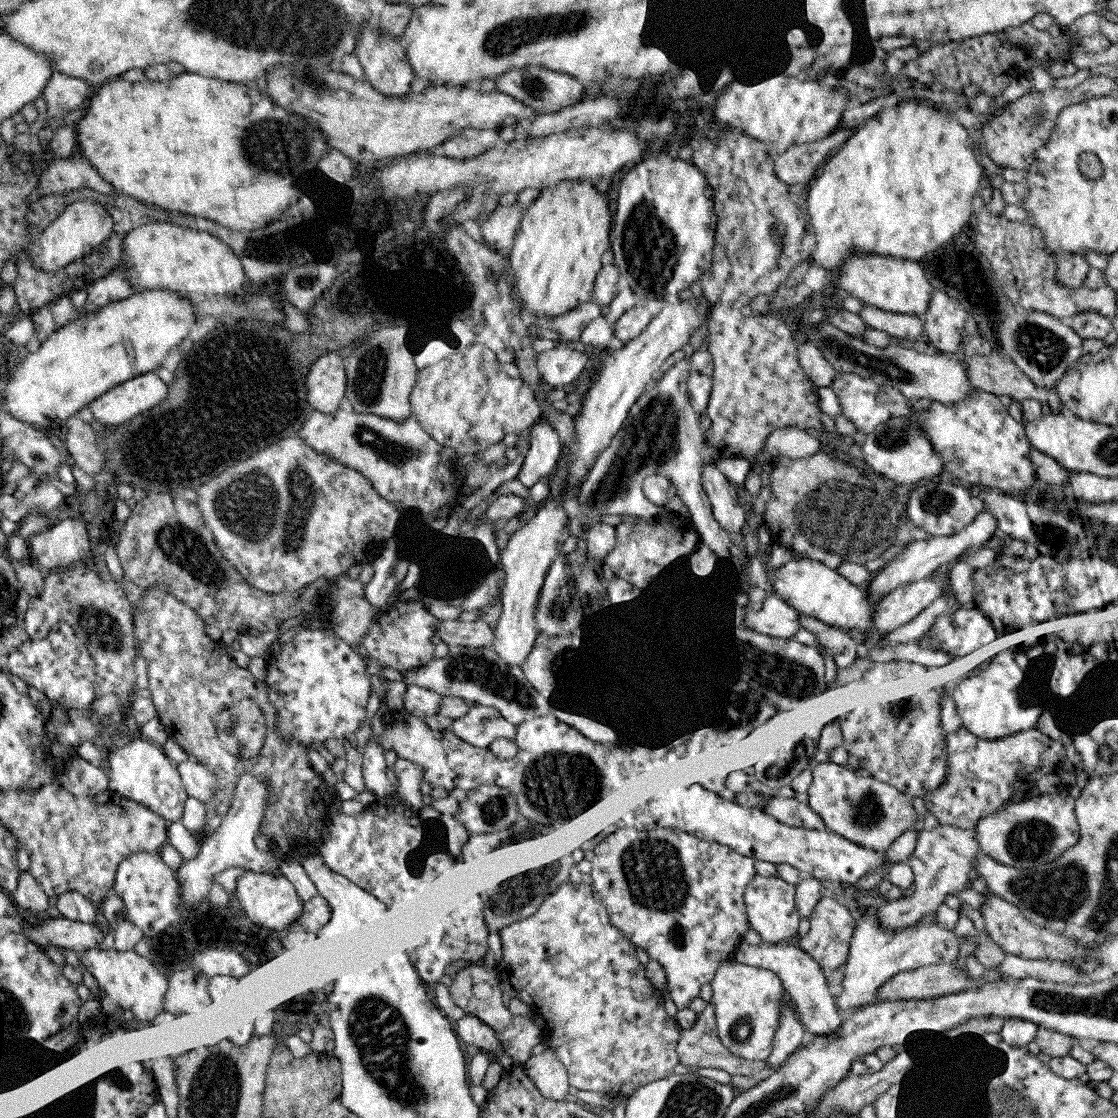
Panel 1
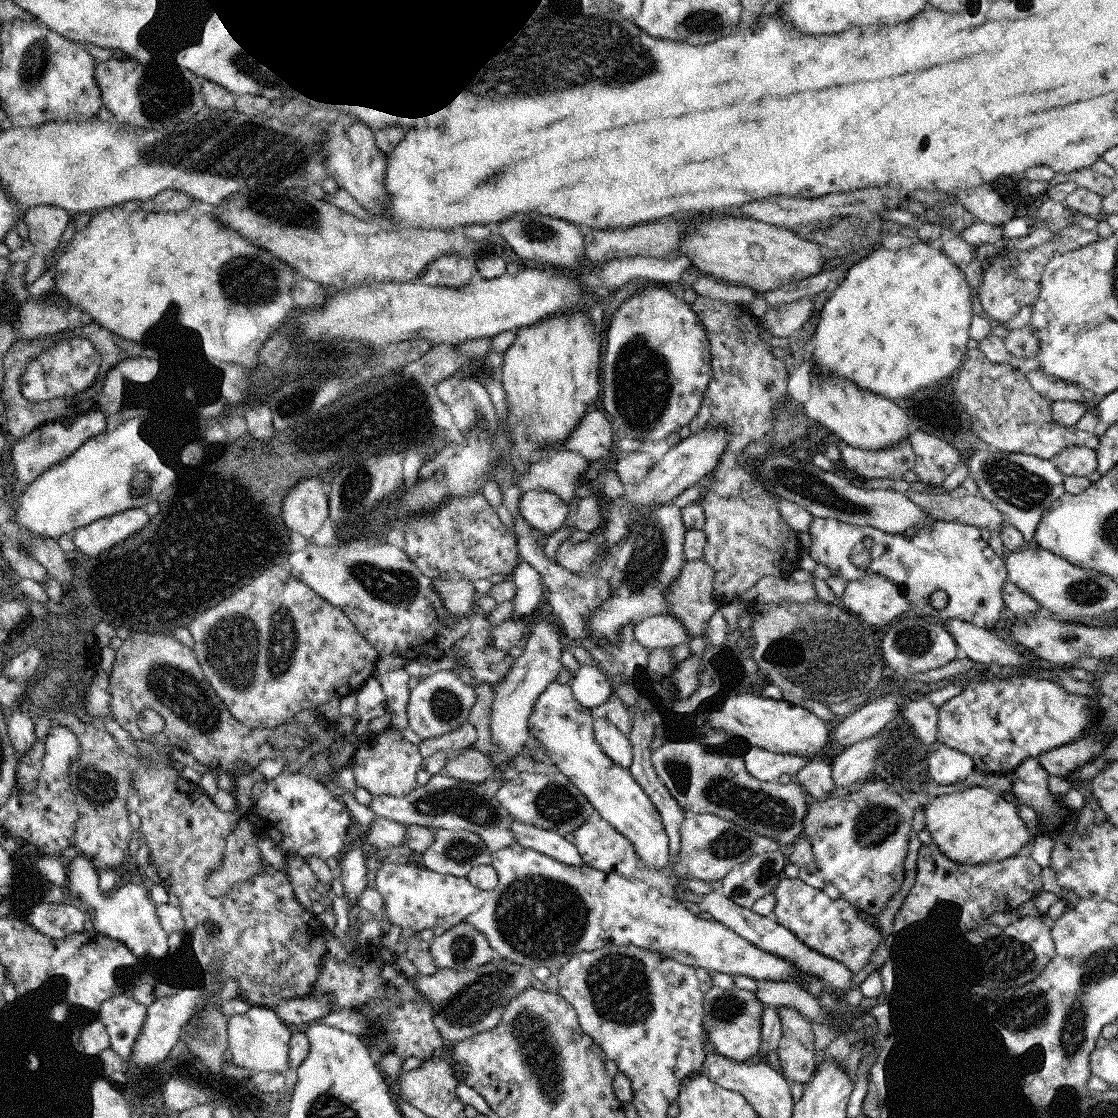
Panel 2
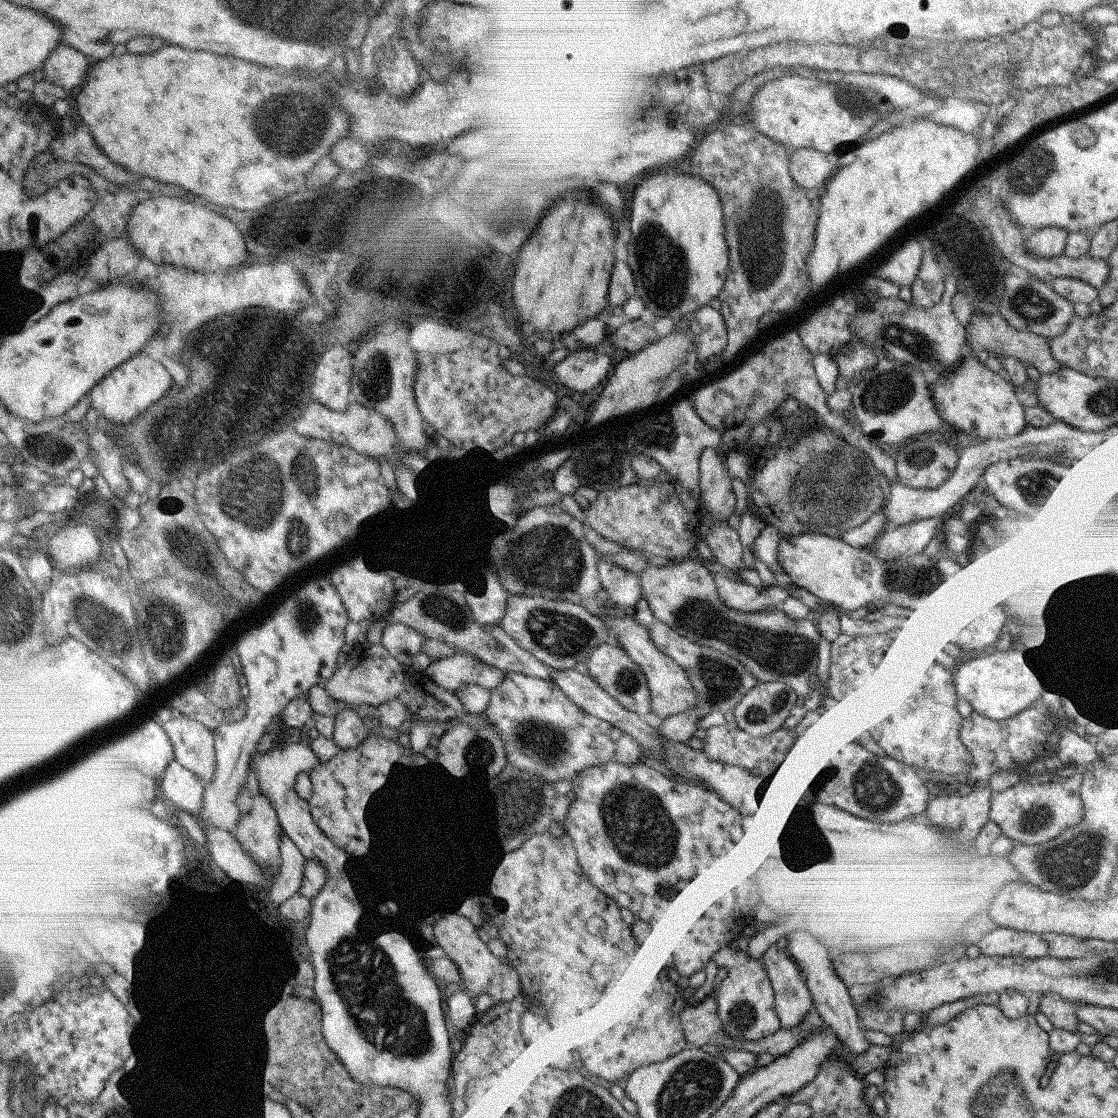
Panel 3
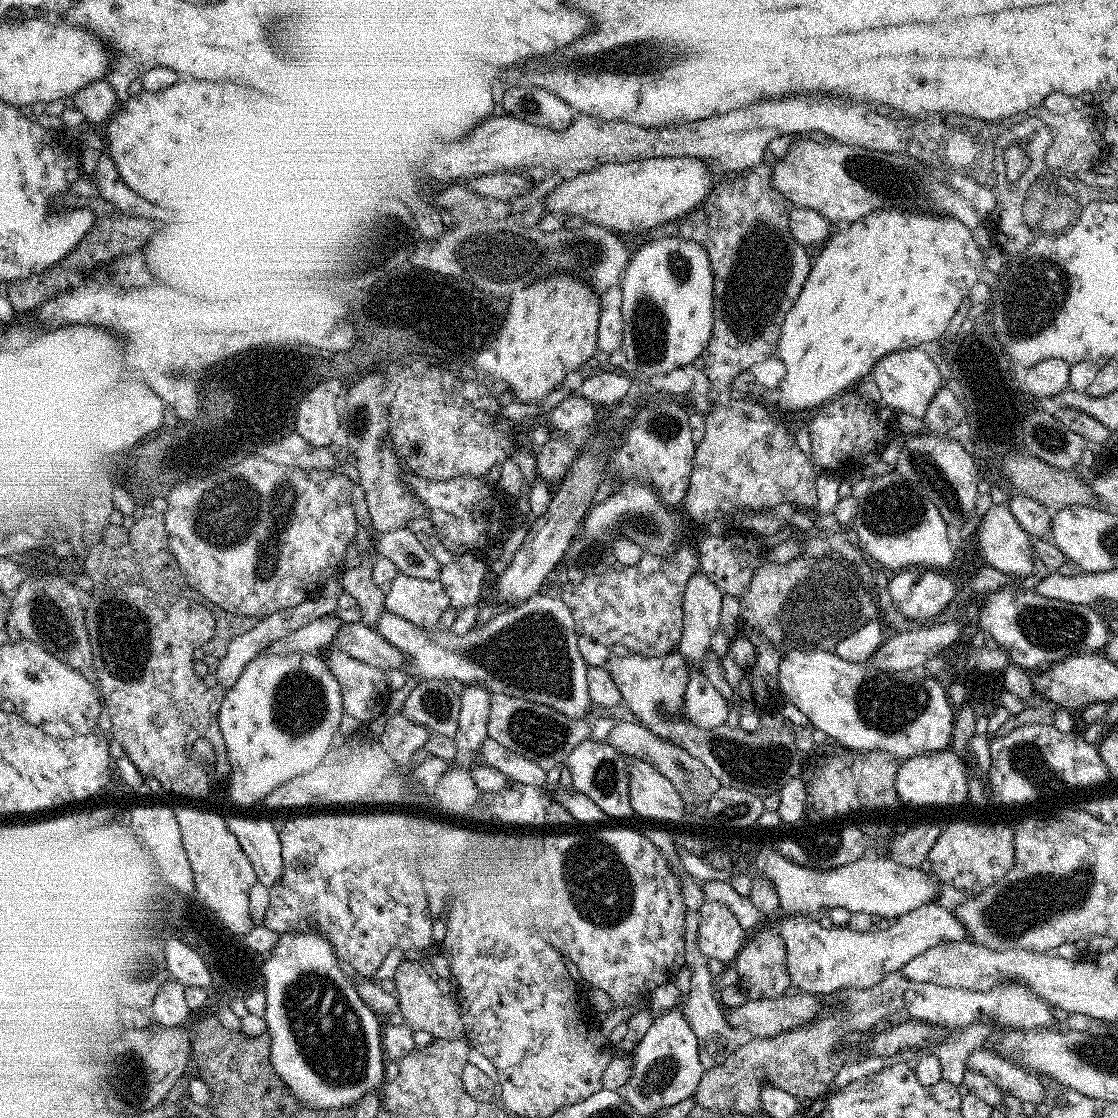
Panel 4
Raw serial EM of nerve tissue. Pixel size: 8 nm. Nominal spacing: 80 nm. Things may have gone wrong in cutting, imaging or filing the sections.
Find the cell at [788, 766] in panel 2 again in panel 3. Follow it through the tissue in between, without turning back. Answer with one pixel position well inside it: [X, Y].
[742, 598]

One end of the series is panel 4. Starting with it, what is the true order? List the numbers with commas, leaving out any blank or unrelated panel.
4, 3, 1, 2

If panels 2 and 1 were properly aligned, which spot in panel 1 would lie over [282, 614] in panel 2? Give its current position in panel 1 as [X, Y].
[297, 482]

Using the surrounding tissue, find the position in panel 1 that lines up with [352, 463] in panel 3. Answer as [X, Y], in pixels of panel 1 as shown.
[350, 469]

